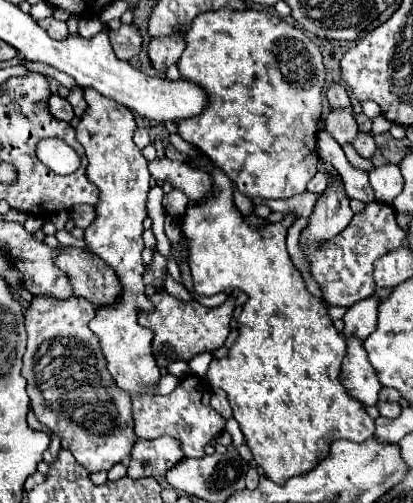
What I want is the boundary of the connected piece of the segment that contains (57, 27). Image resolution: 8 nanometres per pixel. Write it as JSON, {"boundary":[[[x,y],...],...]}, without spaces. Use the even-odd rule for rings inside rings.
{"boundary":[[[53,16],[39,20],[39,26],[41,26],[41,28],[45,28],[45,30],[47,30],[47,34],[49,34],[49,36],[53,36],[53,38],[57,38],[57,40],[67,38],[67,24],[65,24],[65,22],[61,22],[61,20],[55,20]]]}

